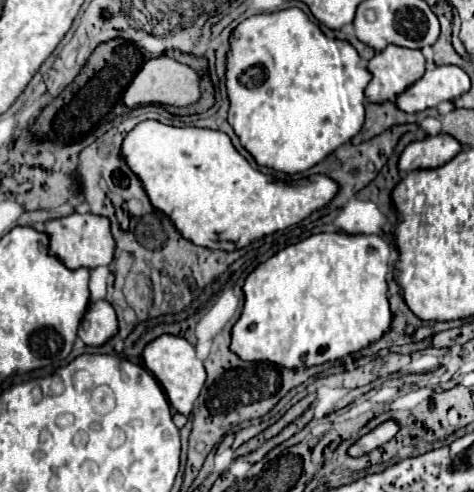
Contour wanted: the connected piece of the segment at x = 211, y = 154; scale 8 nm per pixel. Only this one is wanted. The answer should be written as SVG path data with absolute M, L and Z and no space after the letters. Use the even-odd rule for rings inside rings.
M141 121L123 139L121 159L143 183L151 205L165 213L187 241L207 249L241 249L255 239L261 239L263 235L303 221L313 211L325 207L337 193L337 183L333 183L333 179L325 175L311 175L297 183L287 183L263 175L237 153L227 133L215 129L171 127L159 121Z

